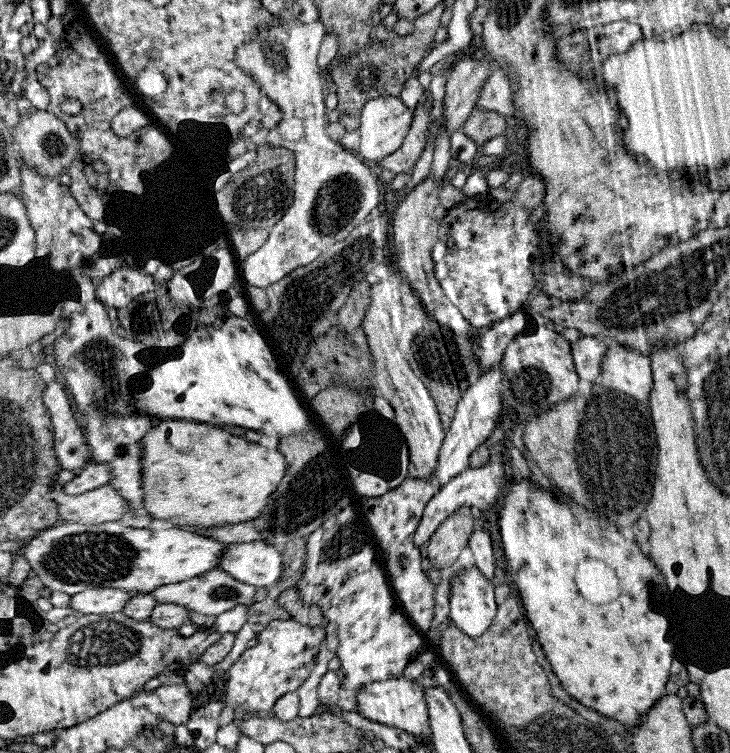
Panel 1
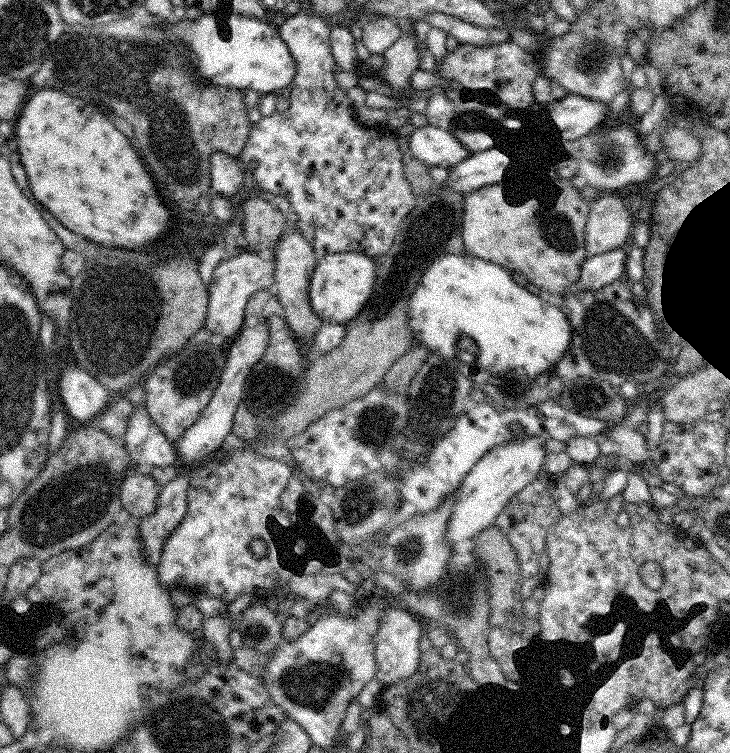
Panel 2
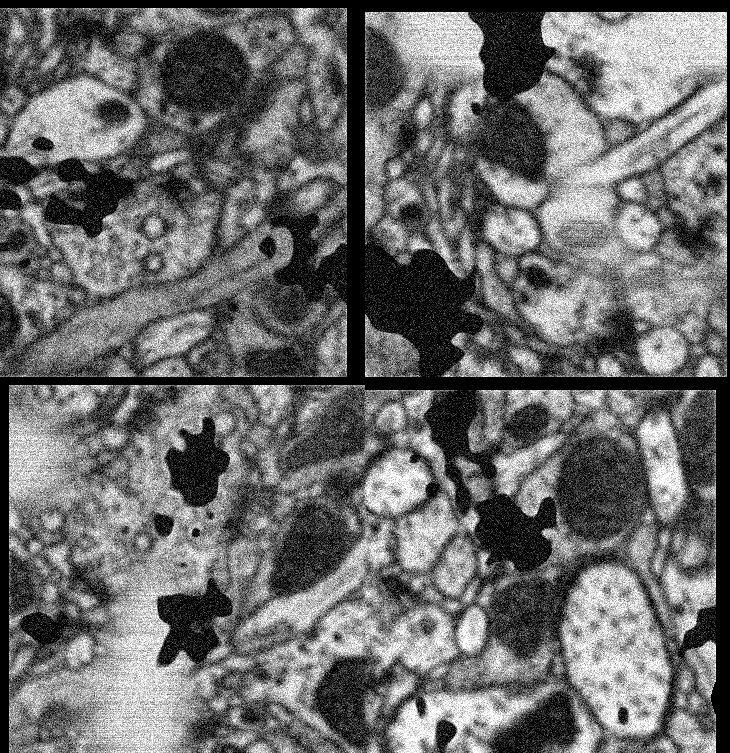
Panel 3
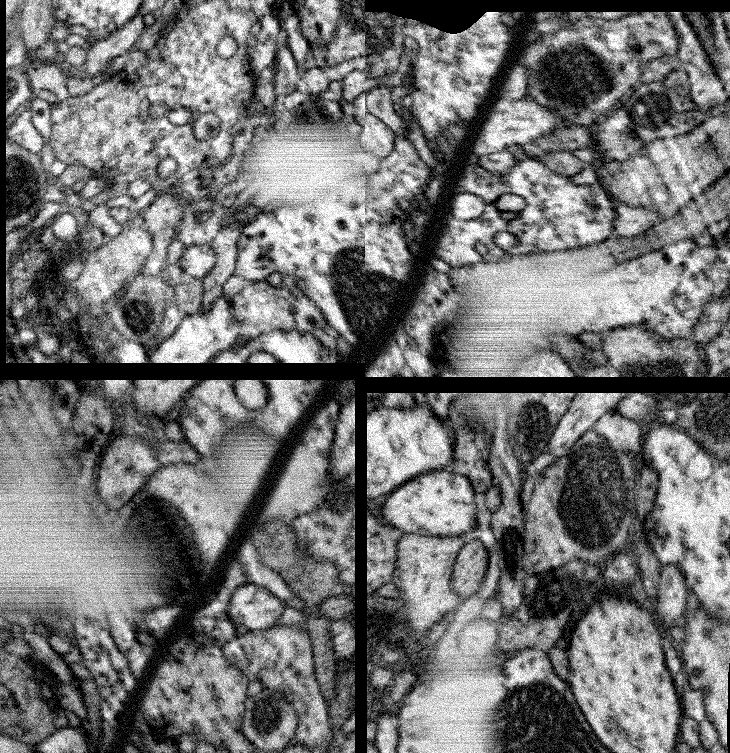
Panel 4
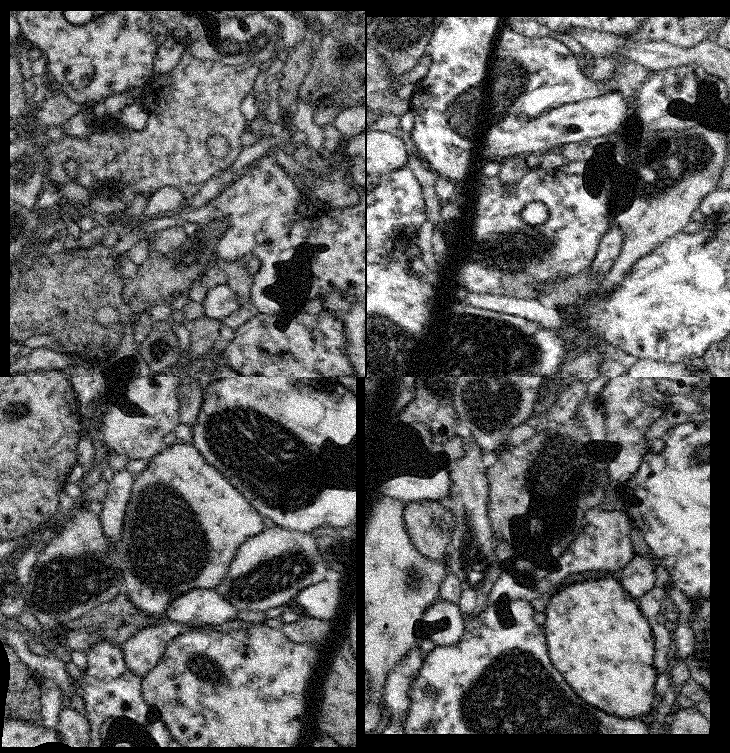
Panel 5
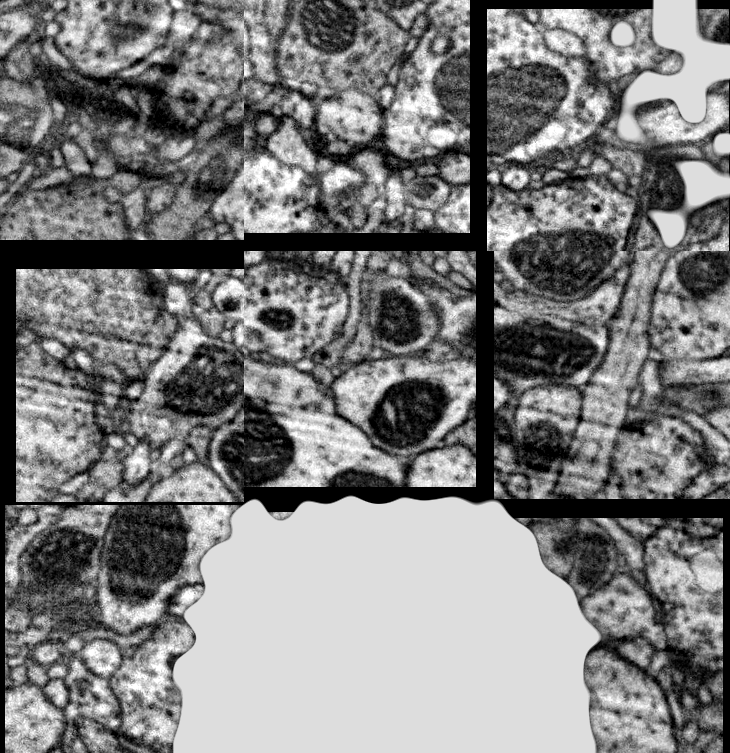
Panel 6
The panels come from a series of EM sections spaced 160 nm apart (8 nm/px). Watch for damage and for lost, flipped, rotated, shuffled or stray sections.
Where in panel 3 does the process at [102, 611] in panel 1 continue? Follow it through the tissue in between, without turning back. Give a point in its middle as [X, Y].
[511, 231]

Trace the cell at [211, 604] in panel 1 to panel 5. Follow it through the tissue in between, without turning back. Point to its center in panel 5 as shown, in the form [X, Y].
[270, 569]

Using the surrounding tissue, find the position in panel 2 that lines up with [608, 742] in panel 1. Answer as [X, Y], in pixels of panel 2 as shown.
[63, 86]

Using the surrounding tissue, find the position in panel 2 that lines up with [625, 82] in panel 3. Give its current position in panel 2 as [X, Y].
[446, 270]

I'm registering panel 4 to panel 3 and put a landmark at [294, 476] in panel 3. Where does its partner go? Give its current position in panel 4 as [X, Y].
[299, 70]

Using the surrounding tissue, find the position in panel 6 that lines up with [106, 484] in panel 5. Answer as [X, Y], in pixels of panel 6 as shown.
[110, 486]

